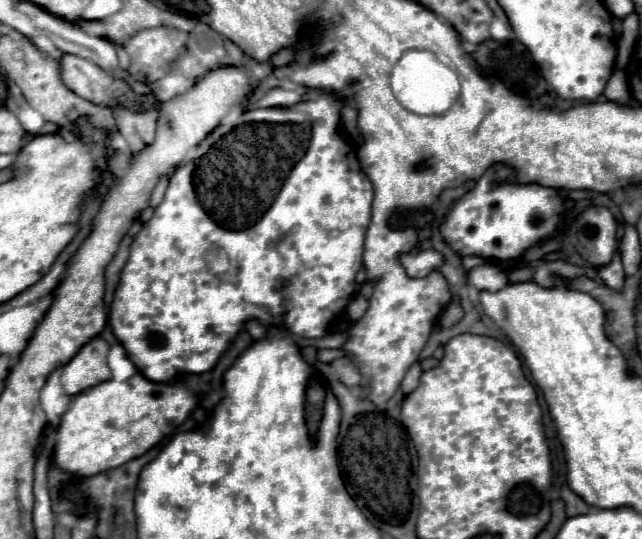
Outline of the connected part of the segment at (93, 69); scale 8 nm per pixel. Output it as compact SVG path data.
M66 53L60 63L62 83L74 91L76 95L106 107L114 107L114 103L132 103L138 95L122 83L122 79L114 79L108 71L102 71L98 65L88 59Z

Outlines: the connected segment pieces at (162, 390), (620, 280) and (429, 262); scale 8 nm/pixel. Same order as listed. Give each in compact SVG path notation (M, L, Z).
M140 373L128 381L102 381L72 397L68 409L60 415L56 427L50 427L48 437L40 439L36 455L44 443L52 443L52 459L64 473L90 477L144 455L160 439L174 433L198 403L198 377L186 377L176 385L154 383Z
M616 251L614 259L610 261L610 265L606 265L606 267L602 267L602 269L600 269L600 277L604 279L604 283L606 283L610 289L614 289L614 291L622 291L626 274L624 269L622 269L620 251Z
M424 249L418 253L402 255L402 265L406 267L410 277L424 277L432 271L432 267L440 267L444 263L444 255L436 249Z

